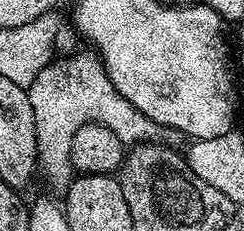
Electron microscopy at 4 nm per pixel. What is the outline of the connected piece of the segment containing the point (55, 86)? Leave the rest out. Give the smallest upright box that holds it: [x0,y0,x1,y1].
[28,54,175,192]

